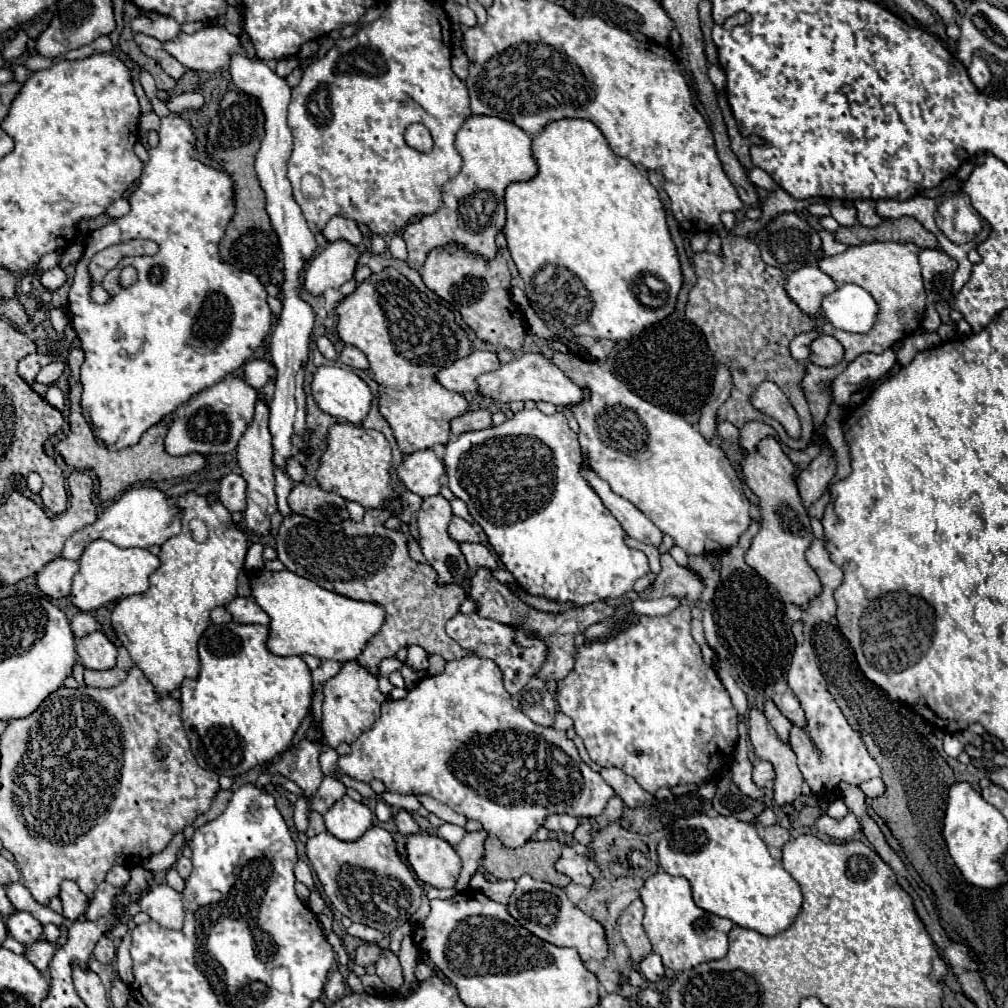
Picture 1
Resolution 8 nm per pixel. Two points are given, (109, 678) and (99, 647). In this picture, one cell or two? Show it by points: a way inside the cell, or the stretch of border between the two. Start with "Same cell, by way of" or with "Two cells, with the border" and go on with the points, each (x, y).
Two cells, with the border (86, 669), (101, 671), (109, 670), (109, 668), (116, 667)

